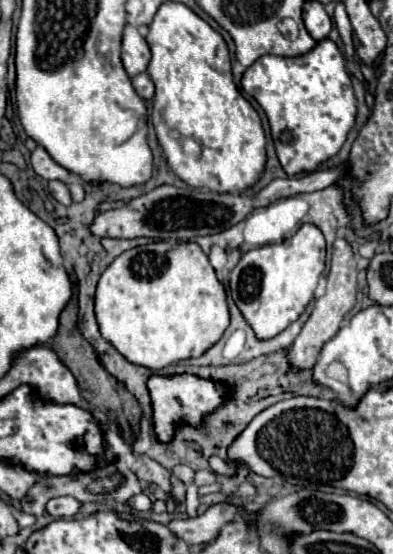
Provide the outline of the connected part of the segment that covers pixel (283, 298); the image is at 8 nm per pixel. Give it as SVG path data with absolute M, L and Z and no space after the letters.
M302 224L298 232L286 238L284 242L254 248L240 258L240 262L230 272L230 290L236 306L242 310L244 318L254 328L256 338L266 340L280 334L290 322L294 322L304 312L308 302L314 300L314 290L324 272L324 266L326 266L326 240L320 228L314 224Z

